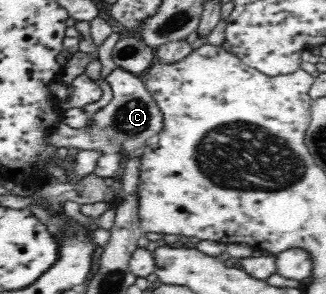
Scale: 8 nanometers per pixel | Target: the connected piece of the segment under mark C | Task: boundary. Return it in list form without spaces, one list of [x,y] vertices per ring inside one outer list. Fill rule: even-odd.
[[[117,66],[117,68],[106,77],[106,81],[111,86],[113,98],[106,107],[98,110],[92,115],[95,121],[90,124],[90,127],[75,129],[59,123],[55,128],[52,128],[49,132],[45,133],[45,145],[51,147],[51,149],[60,149],[60,147],[72,149],[72,147],[75,147],[80,148],[81,150],[102,150],[102,157],[98,159],[94,174],[103,178],[113,177],[116,171],[118,171],[121,158],[119,153],[124,148],[128,150],[130,157],[139,154],[148,141],[153,141],[156,138],[156,135],[158,135],[161,130],[162,121],[164,121],[160,108],[157,106],[157,103],[152,97],[152,94],[148,91],[148,88],[146,88],[146,84],[144,84],[144,80],[142,80],[141,76],[134,75],[133,73],[130,73],[130,71],[126,71],[126,69]]]

